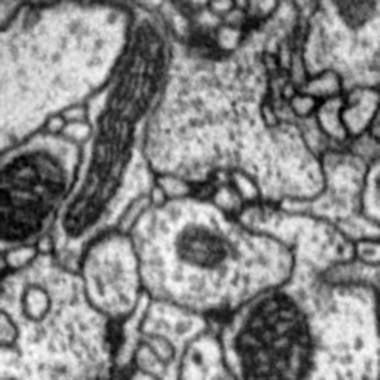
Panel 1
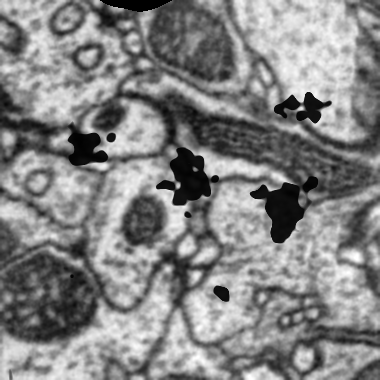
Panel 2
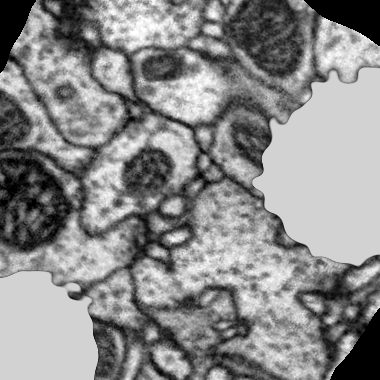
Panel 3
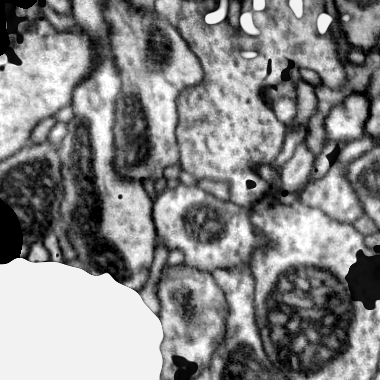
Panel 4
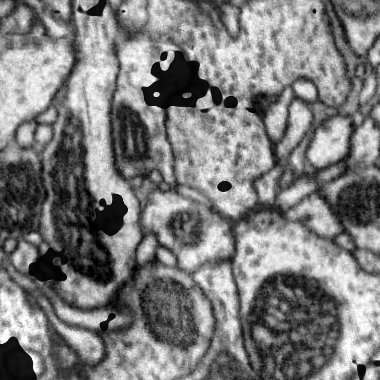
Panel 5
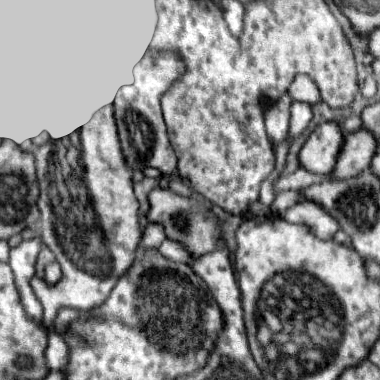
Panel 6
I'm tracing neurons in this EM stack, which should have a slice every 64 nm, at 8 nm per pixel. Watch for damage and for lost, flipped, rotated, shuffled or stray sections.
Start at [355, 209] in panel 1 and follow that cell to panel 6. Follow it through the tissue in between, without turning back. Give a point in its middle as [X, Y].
[307, 214]

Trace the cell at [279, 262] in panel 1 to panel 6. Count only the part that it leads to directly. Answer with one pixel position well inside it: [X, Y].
[186, 220]

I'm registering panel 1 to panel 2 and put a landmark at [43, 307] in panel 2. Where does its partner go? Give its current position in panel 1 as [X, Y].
[287, 341]

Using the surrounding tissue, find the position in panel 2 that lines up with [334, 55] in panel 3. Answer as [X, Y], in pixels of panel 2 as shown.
[260, 26]

